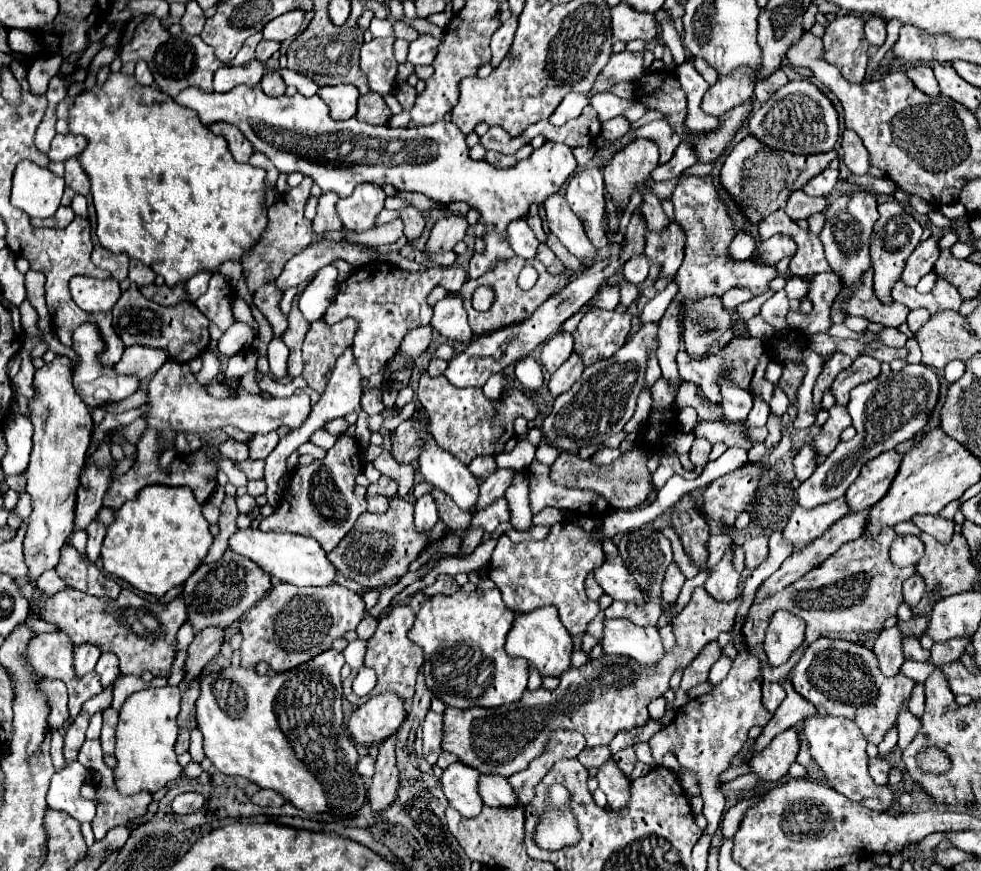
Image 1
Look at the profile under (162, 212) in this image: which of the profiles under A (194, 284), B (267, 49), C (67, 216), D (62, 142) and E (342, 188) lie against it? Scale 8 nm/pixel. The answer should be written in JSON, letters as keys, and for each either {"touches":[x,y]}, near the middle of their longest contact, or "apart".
{"A":{"touches":[199,272]},"B":"apart","C":"apart","D":{"touches":[83,139]},"E":{"touches":[192,110]}}

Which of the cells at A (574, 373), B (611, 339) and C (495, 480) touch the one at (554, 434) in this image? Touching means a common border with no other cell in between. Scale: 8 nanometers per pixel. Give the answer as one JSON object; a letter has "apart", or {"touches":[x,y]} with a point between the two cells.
{"A":{"touches":[573,384]},"B":{"touches":[607,358]},"C":"apart"}

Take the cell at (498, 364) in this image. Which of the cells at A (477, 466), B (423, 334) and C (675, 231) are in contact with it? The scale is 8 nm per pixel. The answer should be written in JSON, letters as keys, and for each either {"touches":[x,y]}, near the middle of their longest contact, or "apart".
{"A":"apart","B":"apart","C":{"touches":[646,241]}}

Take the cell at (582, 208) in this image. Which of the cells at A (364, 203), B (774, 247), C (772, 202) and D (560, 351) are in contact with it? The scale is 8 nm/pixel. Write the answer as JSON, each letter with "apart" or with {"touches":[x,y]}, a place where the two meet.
{"A":"apart","B":"apart","C":"apart","D":"apart"}

